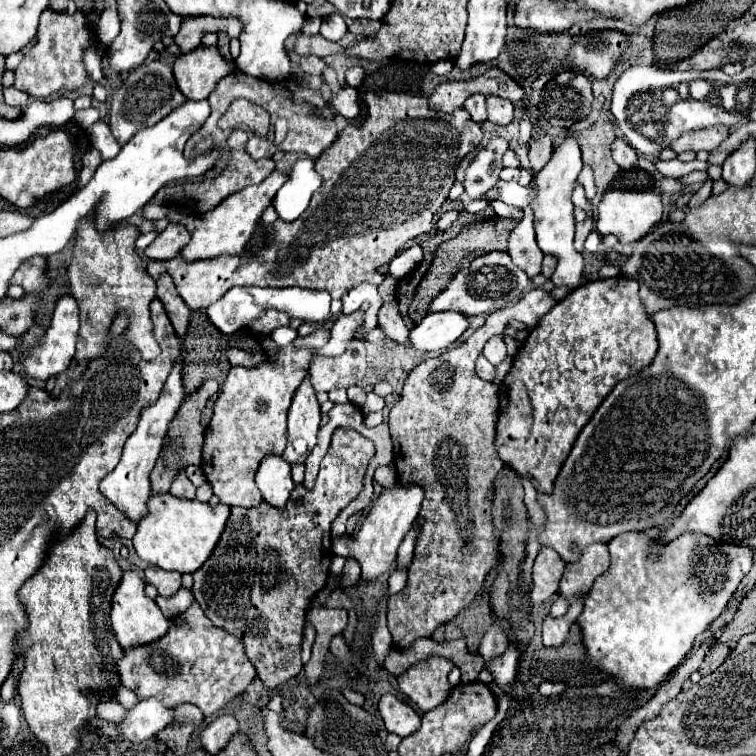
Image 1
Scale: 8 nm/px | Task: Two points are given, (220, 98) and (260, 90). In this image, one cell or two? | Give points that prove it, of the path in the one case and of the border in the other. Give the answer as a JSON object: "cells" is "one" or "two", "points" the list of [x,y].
{"cells":"one","points":[[240,91]]}

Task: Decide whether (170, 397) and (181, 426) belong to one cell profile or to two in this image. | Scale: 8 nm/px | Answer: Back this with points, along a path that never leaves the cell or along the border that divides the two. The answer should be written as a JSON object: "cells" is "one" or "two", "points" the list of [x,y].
{"cells":"two","points":[[152,493],[151,472],[163,449],[169,426],[177,415],[186,395]]}

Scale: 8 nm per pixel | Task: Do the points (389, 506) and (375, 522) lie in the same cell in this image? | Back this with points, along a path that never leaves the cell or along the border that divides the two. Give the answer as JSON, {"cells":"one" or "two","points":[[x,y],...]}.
{"cells":"one","points":[[388,516]]}

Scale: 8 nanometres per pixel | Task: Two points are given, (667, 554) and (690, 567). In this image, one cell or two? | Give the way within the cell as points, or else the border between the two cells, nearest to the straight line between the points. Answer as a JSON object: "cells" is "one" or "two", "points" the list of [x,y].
{"cells":"one","points":[[674,570]]}

